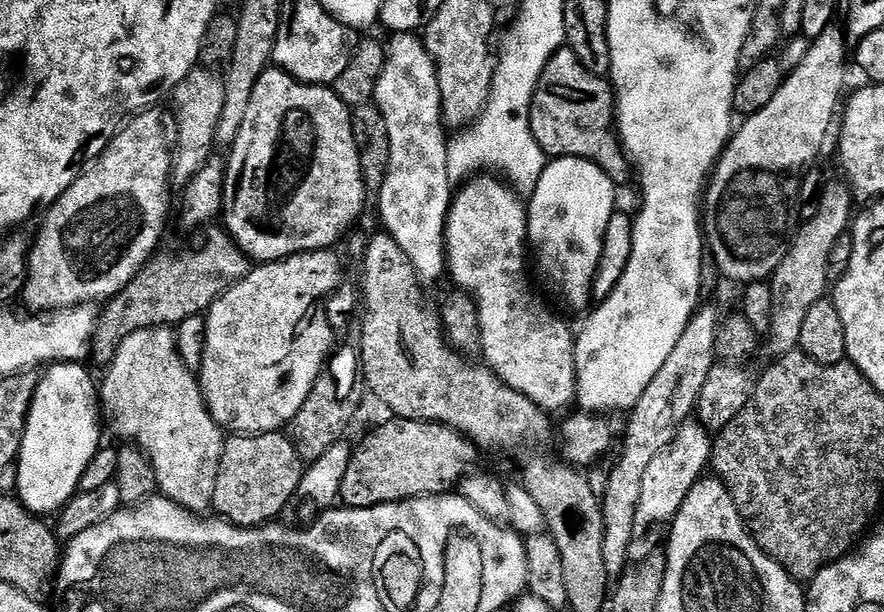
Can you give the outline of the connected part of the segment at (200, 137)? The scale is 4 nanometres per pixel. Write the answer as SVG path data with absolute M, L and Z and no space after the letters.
M197 66L171 93L170 101L176 107L176 120L184 124L188 120L188 128L180 128L174 132L174 163L172 165L171 183L177 186L189 184L202 170L208 160L213 159L212 148L217 147L216 131L218 122L222 122L222 106L226 106L226 86L224 77L211 67Z

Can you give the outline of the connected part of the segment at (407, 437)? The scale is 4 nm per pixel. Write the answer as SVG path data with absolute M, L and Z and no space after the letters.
M389 419L389 424L376 428L364 441L355 445L349 469L342 480L339 503L345 508L373 508L379 504L398 504L401 500L417 500L419 496L439 496L457 483L457 433L443 424L426 424L423 420Z

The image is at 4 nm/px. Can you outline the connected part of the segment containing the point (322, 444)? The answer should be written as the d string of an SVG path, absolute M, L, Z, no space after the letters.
M336 354L329 359L306 402L302 402L302 410L298 410L298 414L294 414L294 418L286 426L288 441L305 465L312 465L326 450L345 439L344 431L351 426L352 419L356 416L356 387L361 387L361 384L362 369L355 355Z

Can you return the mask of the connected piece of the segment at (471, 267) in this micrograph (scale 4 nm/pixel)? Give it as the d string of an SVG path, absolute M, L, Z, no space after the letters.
M469 183L466 187L469 186L469 188L464 189L461 193L460 191L455 195L455 198L452 201L451 208L448 209L448 223L444 226L444 250L446 253L446 272L447 275L452 275L452 280L457 289L463 290L468 293L468 295L472 296L476 299L476 309L478 310L478 318L480 319L480 346L479 351L481 353L484 352L484 357L482 357L483 363L487 365L487 367L492 369L492 373L496 375L502 382L506 382L506 386L510 386L514 390L518 390L518 394L522 394L526 398L530 398L530 402L534 402L536 405L538 405L540 408L543 408L545 412L549 414L555 414L556 411L559 410L559 408L564 408L569 403L570 405L573 403L573 400L576 396L576 352L574 349L574 332L571 332L570 329L567 328L566 325L563 324L562 321L559 320L558 317L555 316L554 313L548 312L548 308L546 305L543 304L542 301L539 300L538 297L535 296L534 293L532 293L532 288L530 285L528 285L528 276L526 273L524 273L524 248L526 252L526 245L528 244L528 214L525 210L525 207L521 204L521 201L517 198L516 194L513 193L513 191L506 186L503 186L502 188L498 184L492 184L489 186L489 188L478 188L476 185Z

